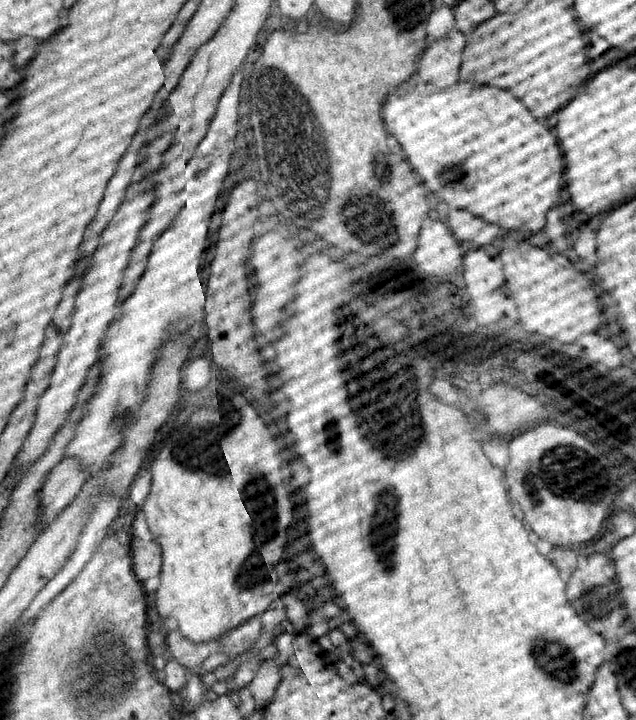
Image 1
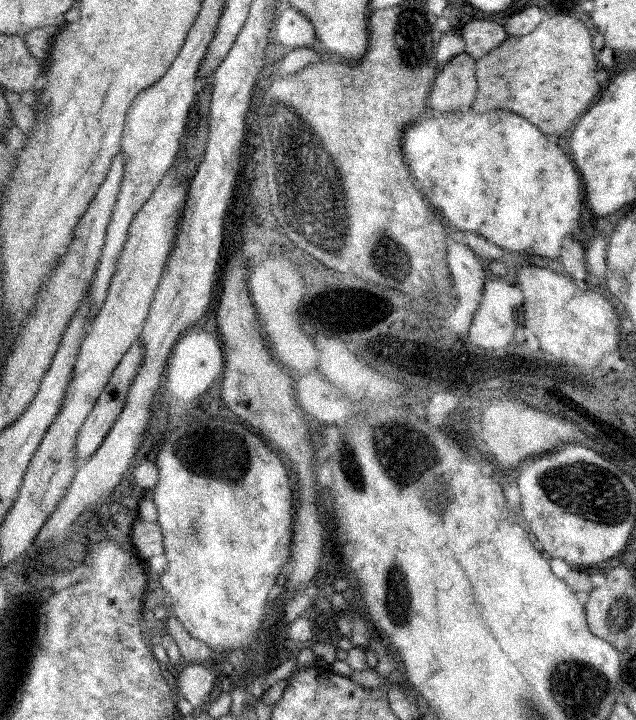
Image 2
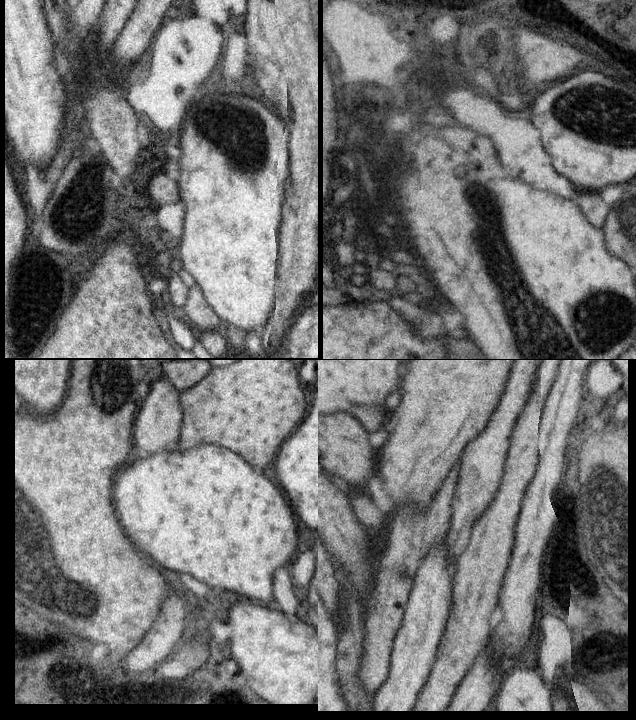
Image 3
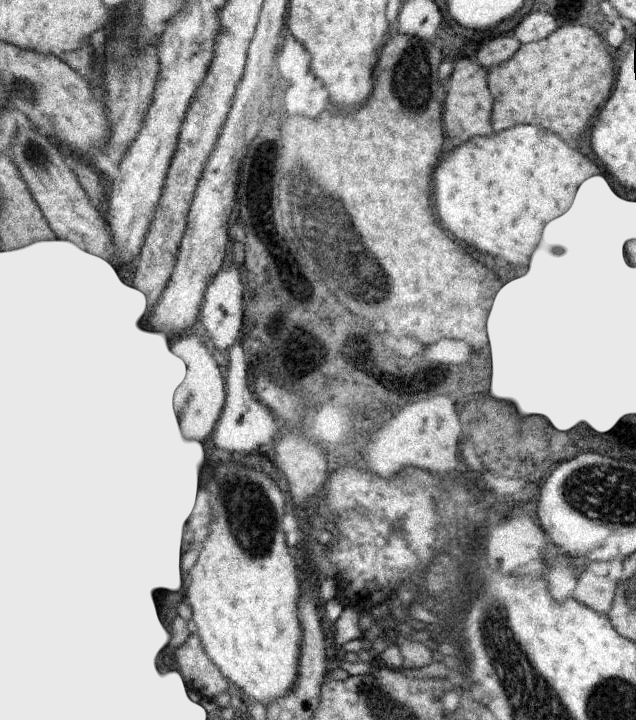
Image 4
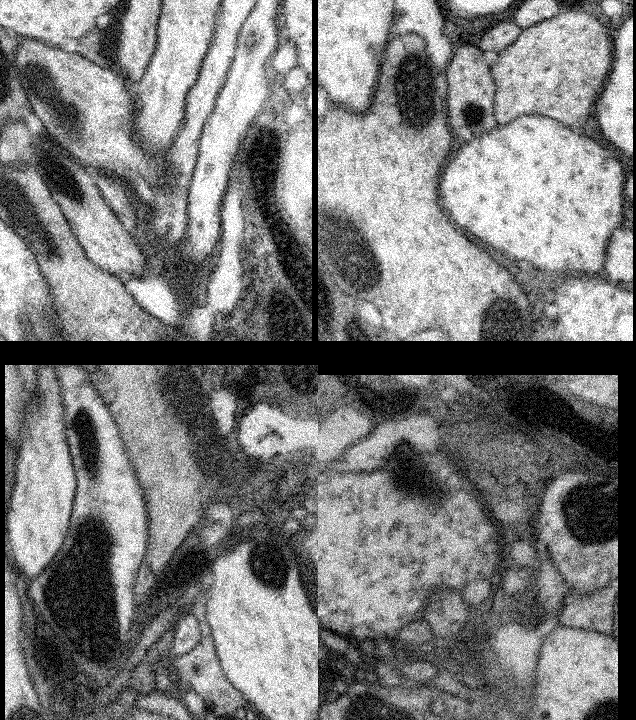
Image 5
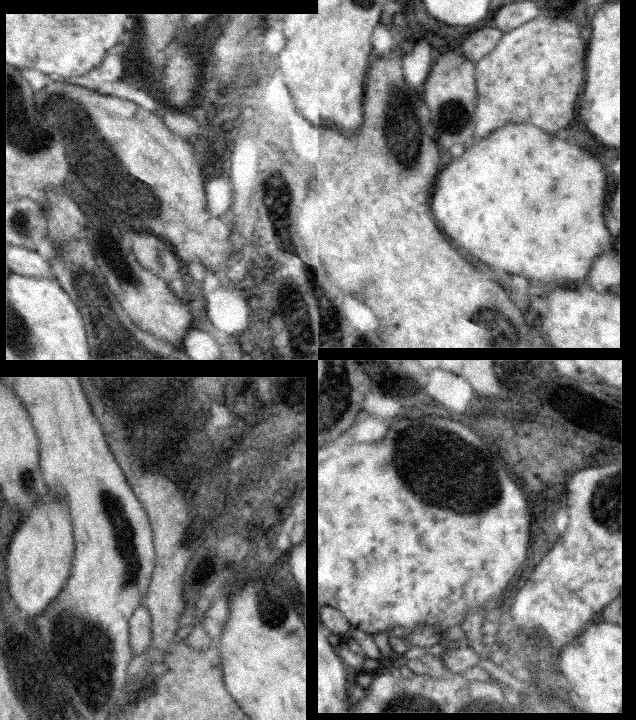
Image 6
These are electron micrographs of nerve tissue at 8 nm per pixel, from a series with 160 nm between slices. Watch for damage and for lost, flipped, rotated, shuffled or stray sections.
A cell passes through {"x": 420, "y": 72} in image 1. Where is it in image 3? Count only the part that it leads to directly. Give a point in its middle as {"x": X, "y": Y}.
{"x": 157, "y": 428}

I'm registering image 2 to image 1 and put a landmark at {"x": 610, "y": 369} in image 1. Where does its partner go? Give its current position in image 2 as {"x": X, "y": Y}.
{"x": 615, "y": 386}

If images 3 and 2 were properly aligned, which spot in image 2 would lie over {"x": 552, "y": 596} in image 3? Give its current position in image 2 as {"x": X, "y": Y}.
{"x": 242, "y": 229}

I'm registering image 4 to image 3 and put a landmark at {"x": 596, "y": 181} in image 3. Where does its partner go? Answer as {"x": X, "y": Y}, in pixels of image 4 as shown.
{"x": 591, "y": 559}

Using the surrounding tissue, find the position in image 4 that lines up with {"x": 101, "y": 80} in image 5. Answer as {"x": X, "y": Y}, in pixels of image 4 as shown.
{"x": 107, "y": 99}

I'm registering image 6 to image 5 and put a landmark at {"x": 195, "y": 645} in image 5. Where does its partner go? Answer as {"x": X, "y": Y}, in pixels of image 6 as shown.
{"x": 190, "y": 664}

